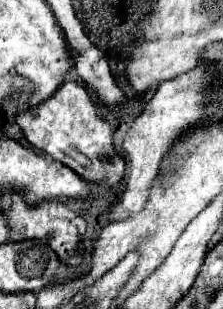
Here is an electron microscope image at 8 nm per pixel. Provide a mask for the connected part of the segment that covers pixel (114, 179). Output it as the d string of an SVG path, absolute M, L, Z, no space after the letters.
M66 79L44 103L18 111L16 123L22 127L32 147L40 149L56 161L62 161L82 179L92 183L108 183L112 187L118 185L124 177L124 159L114 149L112 125L98 113L98 105L90 93L76 81Z

